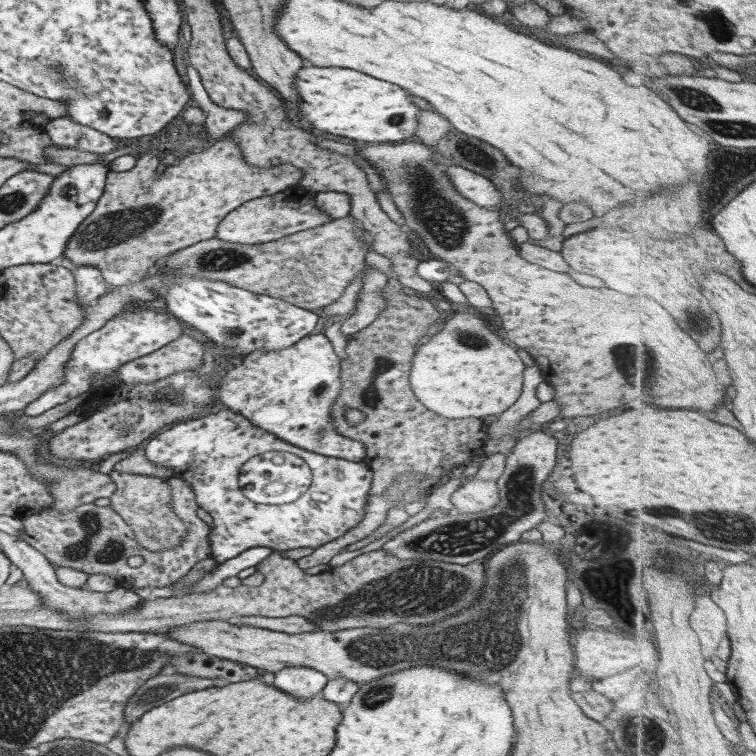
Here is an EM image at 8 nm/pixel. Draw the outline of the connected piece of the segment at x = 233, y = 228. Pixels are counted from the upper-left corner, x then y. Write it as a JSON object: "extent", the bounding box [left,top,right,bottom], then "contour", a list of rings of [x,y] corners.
{"extent":[215,185,330,245],"contour":[[[293,185],[270,197],[259,197],[243,202],[222,218],[217,225],[215,237],[233,244],[258,245],[286,237],[300,230],[321,226],[329,222],[330,218],[314,205],[314,195],[314,192]]]}

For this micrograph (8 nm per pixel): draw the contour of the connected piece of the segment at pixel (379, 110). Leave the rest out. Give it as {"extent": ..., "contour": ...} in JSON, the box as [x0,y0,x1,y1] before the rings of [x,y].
{"extent":[294,68,419,143],"contour":[[[301,68],[294,74],[295,91],[301,99],[301,104],[297,110],[301,118],[310,127],[317,128],[327,134],[351,138],[351,140],[365,143],[397,142],[413,135],[416,129],[416,116],[419,108],[411,102],[409,94],[399,86],[389,82],[384,82],[378,78],[365,76],[355,70],[345,70],[345,68]]]}

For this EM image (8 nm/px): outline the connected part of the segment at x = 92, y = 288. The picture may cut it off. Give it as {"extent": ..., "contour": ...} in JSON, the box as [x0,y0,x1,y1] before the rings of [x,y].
{"extent":[72,265,108,307],"contour":[[[79,265],[72,271],[75,283],[75,300],[86,307],[107,292],[108,285],[103,280],[100,270],[94,266]]]}

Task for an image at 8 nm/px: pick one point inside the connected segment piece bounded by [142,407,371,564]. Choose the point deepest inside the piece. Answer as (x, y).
(207, 453)

